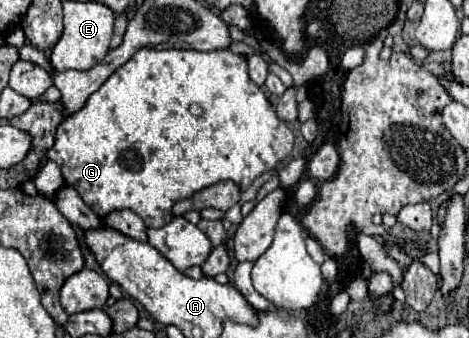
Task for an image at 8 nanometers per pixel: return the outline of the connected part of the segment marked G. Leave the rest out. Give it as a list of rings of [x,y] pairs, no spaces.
[[[141,48],[133,54],[133,58],[129,62],[125,62],[121,68],[117,68],[105,82],[103,86],[93,92],[87,100],[87,104],[75,112],[73,116],[69,116],[55,134],[55,144],[47,150],[47,158],[55,160],[65,176],[65,180],[79,192],[79,196],[83,198],[83,202],[97,214],[97,216],[105,216],[111,210],[131,210],[135,214],[139,214],[145,222],[145,226],[149,228],[161,228],[163,224],[167,224],[171,220],[171,206],[177,200],[183,198],[191,198],[191,194],[195,194],[201,188],[213,186],[217,182],[225,182],[231,180],[239,186],[239,190],[247,190],[253,180],[261,174],[265,174],[267,170],[273,170],[281,160],[285,160],[293,150],[293,132],[287,128],[287,124],[283,124],[277,116],[275,110],[271,106],[271,102],[267,100],[265,92],[261,90],[261,86],[257,86],[247,72],[247,60],[233,54],[231,50],[215,50],[215,52],[197,52],[197,50],[151,50],[151,48]]]

